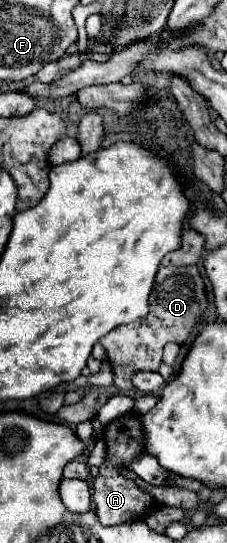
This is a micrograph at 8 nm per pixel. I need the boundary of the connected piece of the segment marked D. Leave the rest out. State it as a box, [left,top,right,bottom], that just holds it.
[99,266,207,390]

